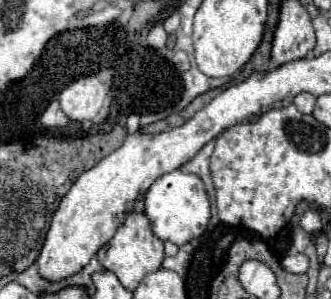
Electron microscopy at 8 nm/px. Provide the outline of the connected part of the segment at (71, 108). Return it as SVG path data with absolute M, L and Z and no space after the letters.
M84 76L68 84L58 100L62 112L70 120L92 120L100 112L104 100L108 96L106 86L96 76Z

